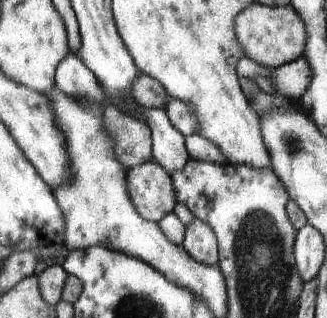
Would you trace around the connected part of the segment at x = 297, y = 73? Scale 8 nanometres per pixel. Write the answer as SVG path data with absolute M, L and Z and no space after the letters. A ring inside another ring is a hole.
M299 58L293 63L284 64L272 69L274 78L271 82L286 99L295 102L305 94L311 82L311 72L307 70L305 58Z

